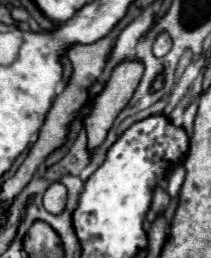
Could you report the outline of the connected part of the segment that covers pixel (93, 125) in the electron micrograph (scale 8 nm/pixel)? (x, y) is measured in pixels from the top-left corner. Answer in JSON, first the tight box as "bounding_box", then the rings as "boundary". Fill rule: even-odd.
{"bounding_box":[84,58,144,144],"boundary":[[[138,58],[122,60],[118,66],[114,66],[110,88],[102,90],[96,96],[92,104],[92,112],[84,118],[90,144],[100,144],[106,138],[106,132],[110,130],[114,118],[132,98],[142,78],[142,72],[144,72],[144,64]]]}

